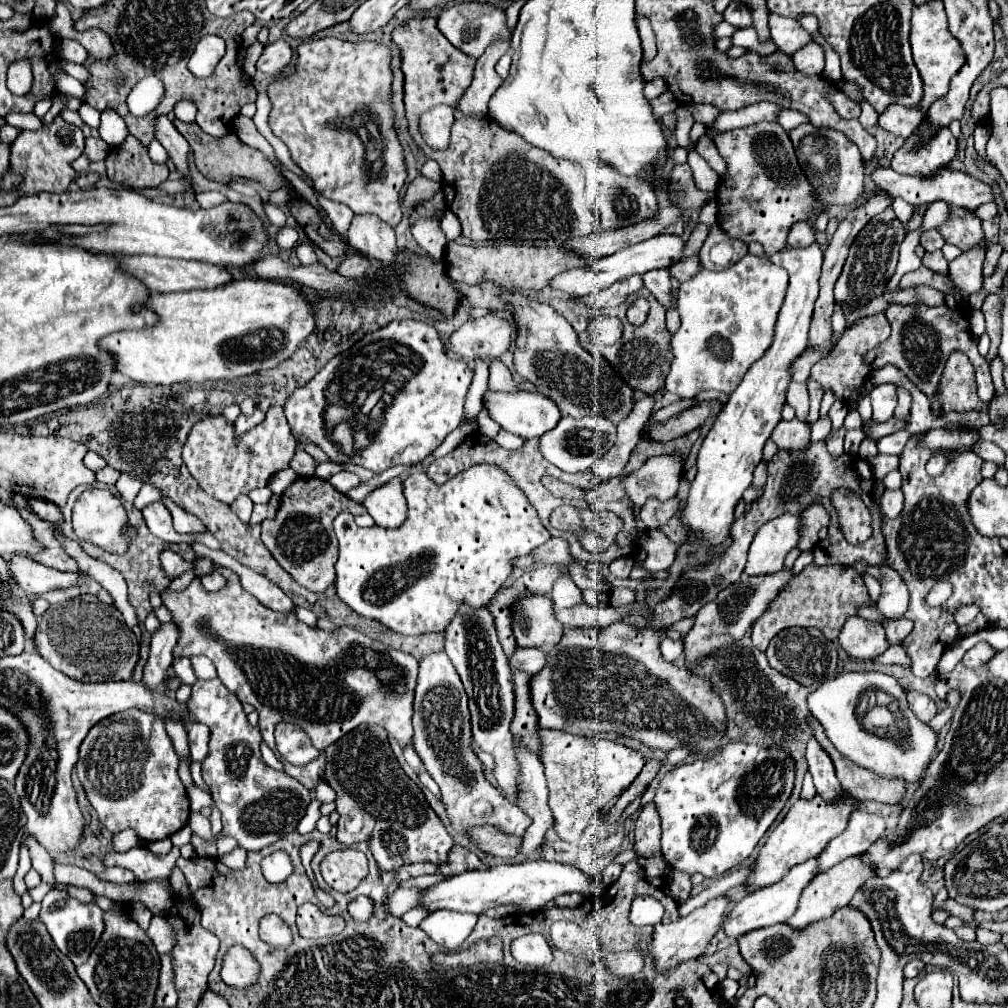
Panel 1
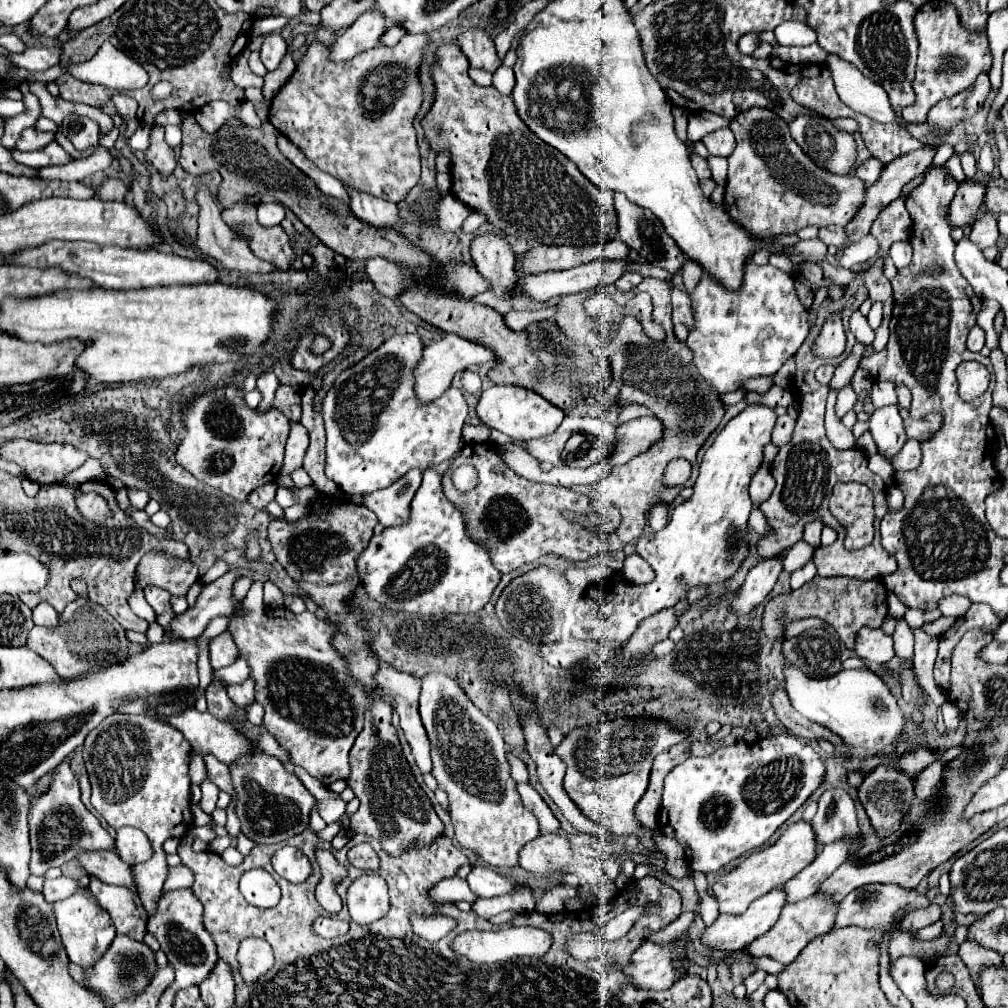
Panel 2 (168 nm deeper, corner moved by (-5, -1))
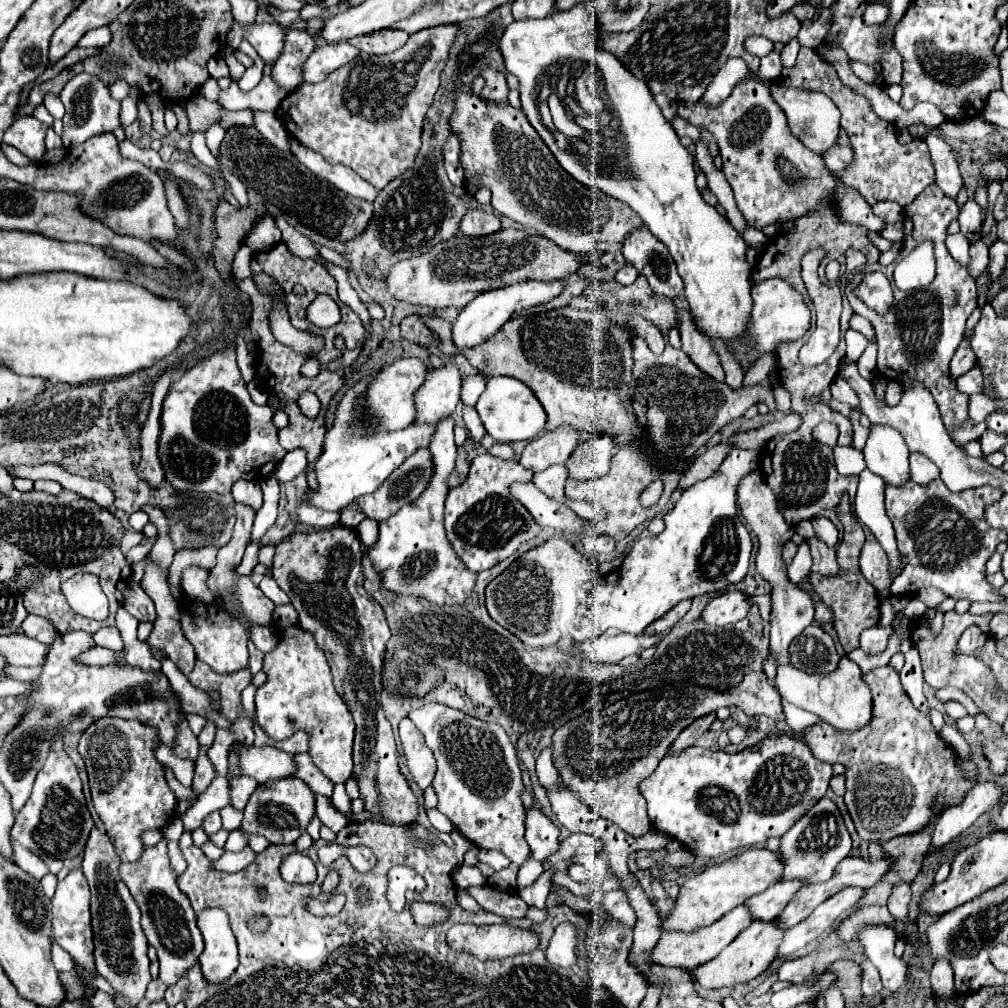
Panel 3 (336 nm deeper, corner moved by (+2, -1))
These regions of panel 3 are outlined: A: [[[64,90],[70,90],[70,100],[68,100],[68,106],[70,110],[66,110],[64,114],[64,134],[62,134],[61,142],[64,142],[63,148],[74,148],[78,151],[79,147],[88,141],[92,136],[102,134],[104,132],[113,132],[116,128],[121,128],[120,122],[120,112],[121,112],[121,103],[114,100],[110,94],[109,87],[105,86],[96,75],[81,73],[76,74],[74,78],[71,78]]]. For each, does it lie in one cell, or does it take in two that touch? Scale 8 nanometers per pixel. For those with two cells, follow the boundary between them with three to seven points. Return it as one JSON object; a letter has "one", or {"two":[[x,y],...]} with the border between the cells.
{"A":"one"}

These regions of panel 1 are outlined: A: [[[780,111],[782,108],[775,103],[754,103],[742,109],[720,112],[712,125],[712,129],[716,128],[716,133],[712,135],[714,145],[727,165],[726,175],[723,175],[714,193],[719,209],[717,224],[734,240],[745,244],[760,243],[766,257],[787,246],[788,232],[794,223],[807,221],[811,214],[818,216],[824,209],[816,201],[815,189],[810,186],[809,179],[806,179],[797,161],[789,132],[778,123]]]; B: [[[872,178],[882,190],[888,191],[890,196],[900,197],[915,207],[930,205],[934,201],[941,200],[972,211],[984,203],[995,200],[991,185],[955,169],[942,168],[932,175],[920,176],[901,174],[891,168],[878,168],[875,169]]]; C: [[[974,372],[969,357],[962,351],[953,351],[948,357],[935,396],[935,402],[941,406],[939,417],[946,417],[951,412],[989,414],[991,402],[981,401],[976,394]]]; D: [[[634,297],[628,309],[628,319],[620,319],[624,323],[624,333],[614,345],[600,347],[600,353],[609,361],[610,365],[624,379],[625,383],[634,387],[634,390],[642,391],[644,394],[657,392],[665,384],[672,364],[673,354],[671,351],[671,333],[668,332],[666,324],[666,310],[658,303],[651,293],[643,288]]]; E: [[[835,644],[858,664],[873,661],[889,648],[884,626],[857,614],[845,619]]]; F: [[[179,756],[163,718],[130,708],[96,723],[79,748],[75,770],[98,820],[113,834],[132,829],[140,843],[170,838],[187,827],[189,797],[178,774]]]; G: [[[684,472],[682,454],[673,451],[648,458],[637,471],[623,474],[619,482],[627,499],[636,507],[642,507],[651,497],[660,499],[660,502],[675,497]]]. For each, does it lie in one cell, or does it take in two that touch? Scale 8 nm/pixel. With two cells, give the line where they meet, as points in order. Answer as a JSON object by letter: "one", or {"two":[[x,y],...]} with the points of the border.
{"A":{"two":[[777,122],[761,120],[748,126],[731,128],[716,133]]},"B":"one","C":"one","D":{"two":[[641,298],[644,298],[649,306],[645,320],[638,325],[627,320]]},"E":"one","F":"one","G":"one"}

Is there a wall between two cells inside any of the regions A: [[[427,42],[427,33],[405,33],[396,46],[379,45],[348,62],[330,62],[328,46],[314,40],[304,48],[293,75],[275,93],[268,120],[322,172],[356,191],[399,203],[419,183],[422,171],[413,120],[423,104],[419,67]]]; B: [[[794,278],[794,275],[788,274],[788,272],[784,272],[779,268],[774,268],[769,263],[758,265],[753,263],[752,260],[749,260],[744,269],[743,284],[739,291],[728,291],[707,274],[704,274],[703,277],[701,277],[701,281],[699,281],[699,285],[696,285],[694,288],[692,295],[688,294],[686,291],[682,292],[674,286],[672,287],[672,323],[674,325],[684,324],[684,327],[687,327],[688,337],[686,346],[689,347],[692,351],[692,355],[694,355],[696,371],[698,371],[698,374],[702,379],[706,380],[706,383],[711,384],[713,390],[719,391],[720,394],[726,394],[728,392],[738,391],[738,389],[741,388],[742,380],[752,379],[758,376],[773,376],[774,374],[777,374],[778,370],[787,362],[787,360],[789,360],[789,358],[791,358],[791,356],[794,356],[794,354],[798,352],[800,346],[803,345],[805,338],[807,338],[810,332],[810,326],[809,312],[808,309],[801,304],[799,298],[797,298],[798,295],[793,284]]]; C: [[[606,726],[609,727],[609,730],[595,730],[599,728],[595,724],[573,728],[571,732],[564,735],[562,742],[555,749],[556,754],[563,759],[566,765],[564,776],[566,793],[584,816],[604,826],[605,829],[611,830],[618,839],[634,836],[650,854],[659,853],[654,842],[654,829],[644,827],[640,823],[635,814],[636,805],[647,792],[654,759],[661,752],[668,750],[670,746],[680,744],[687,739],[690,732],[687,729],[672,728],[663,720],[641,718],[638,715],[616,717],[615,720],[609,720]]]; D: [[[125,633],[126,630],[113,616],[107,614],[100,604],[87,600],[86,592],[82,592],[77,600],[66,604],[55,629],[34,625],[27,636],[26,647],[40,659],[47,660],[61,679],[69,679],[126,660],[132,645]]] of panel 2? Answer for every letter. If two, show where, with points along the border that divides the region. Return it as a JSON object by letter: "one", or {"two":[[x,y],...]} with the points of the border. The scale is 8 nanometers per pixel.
{"A":"one","B":{"two":[[690,295],[689,299],[694,319],[690,331]]},"C":"one","D":"one"}

